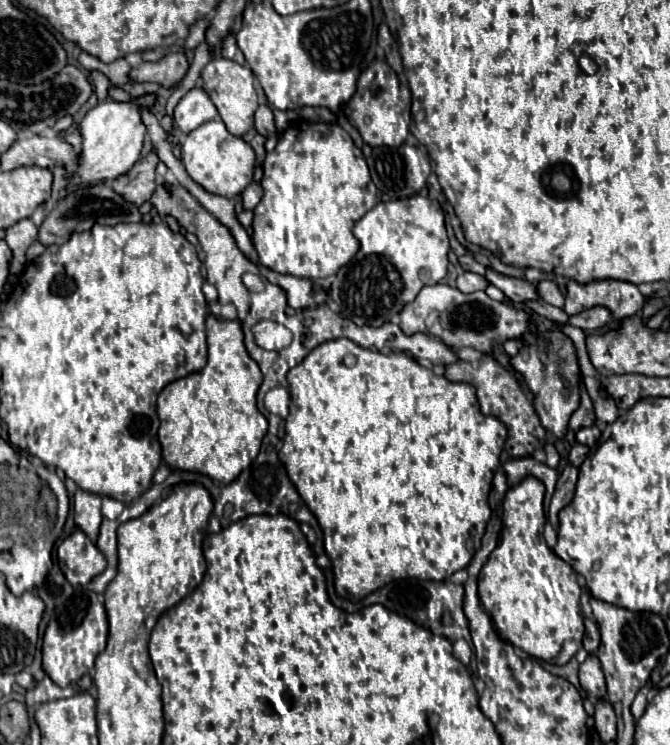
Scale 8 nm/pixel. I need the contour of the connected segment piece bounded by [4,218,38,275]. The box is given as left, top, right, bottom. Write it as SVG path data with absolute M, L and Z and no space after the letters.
M30 218L16 222L6 230L6 242L14 254L10 267L10 274L19 275L23 272L26 262L28 246L38 238L38 228L32 224Z

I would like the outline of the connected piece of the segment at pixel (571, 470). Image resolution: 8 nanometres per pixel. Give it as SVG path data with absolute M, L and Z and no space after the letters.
M568 464L560 478L558 478L558 486L556 486L556 492L554 492L554 498L550 502L550 512L548 512L548 518L552 522L554 528L558 528L558 512L572 502L574 498L574 490L576 490L576 482L578 482L578 474L580 474L580 468Z

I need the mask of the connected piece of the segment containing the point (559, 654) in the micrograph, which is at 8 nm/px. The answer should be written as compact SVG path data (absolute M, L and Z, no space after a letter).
M524 478L518 486L506 492L502 502L502 536L478 574L478 596L502 640L524 650L528 656L540 658L548 664L566 664L582 648L584 624L580 618L580 586L574 568L558 558L544 542L544 490L546 488L542 486L542 482L538 482L538 478Z

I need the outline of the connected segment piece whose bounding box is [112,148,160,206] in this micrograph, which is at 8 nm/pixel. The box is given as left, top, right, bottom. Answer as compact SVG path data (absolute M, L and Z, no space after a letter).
M152 148L150 154L144 156L142 160L138 160L126 176L120 176L118 180L114 180L112 188L128 202L134 202L136 206L144 204L146 200L152 198L152 194L156 190L158 162L160 162L160 158L156 154L156 148Z

